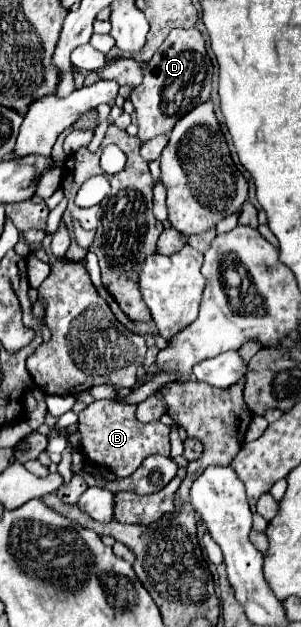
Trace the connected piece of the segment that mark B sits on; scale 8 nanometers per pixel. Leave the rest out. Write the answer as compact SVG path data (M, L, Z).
M95 401L85 411L79 413L79 433L83 437L81 449L87 461L107 467L117 477L129 477L149 455L167 455L169 457L169 433L171 427L161 421L141 423L135 417L135 405L117 403L117 401Z

